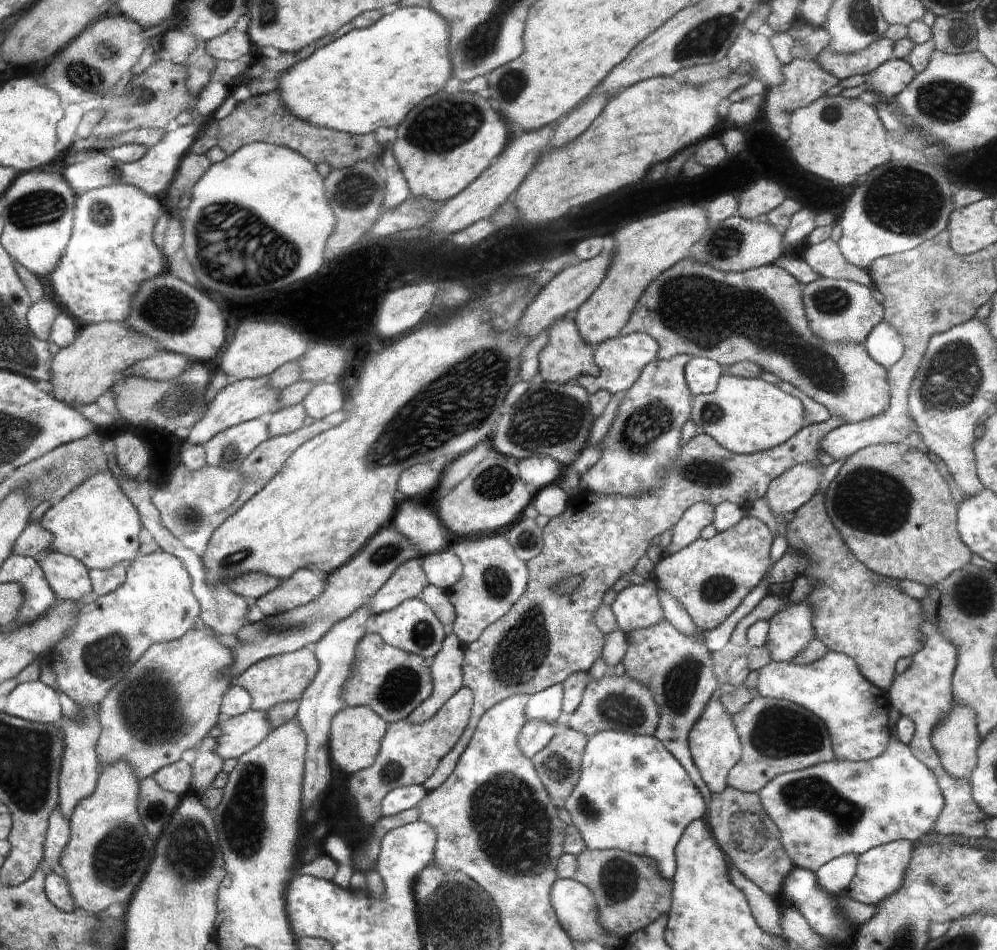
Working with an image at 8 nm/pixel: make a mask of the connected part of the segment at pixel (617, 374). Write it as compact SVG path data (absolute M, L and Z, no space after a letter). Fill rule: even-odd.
M642 332L619 335L614 339L606 340L594 350L595 362L601 374L598 377L582 379L578 385L584 388L589 396L602 390L610 395L629 391L641 377L644 369L657 359L658 352L660 352L658 342Z

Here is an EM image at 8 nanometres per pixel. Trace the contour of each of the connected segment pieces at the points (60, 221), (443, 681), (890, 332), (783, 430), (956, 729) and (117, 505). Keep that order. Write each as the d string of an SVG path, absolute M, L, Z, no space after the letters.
M50 172L22 173L4 197L5 248L34 275L53 274L69 249L75 230L76 192Z
M449 630L441 651L434 656L429 670L432 693L406 719L413 724L430 721L438 710L463 686L464 644Z
M885 320L873 329L864 346L869 356L886 370L898 362L904 353L900 334Z
M725 373L717 391L698 395L694 400L692 422L698 430L737 454L755 454L784 445L804 426L805 406L797 397L760 378L736 377Z
M952 700L949 716L935 729L931 737L934 748L941 758L945 772L954 779L969 780L978 764L978 748L981 747L980 734L977 732L977 717L975 713L965 705L958 705Z
M112 470L94 476L90 481L82 484L72 495L65 500L56 502L49 508L47 513L40 520L41 526L53 533L55 537L50 551L74 556L77 560L84 562L87 568L110 569L118 564L132 564L140 556L140 530L142 530L141 513L129 498L129 494L123 488L121 481L116 477Z

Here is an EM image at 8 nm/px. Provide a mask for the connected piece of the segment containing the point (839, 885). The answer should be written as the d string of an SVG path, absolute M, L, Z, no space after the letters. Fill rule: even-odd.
M854 854L841 855L818 868L817 880L827 893L843 894L856 875L858 858Z

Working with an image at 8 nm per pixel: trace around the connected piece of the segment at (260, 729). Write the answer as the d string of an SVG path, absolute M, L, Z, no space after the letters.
M251 709L240 717L229 719L221 730L224 734L218 739L216 753L224 760L239 760L246 752L260 745L272 728L264 712Z

